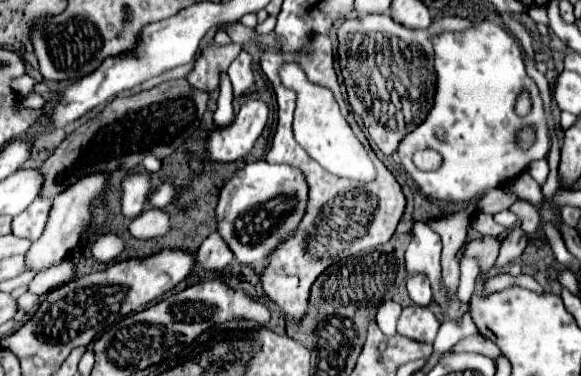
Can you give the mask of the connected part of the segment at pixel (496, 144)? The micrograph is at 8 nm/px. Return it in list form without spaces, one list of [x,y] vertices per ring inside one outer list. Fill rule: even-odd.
[[[473,19],[469,29],[443,31],[433,35],[431,43],[437,75],[433,107],[417,129],[401,139],[397,155],[423,193],[439,201],[465,205],[489,189],[507,185],[511,179],[519,177],[531,161],[547,155],[547,117],[539,89],[525,73],[523,49],[505,27],[487,19]],[[523,87],[533,95],[533,111],[521,119],[515,115],[513,103]],[[523,127],[535,129],[535,141],[527,151],[521,149],[519,141],[519,131]],[[417,149],[439,151],[443,155],[443,165],[437,171],[419,171],[413,165],[413,153]]]

